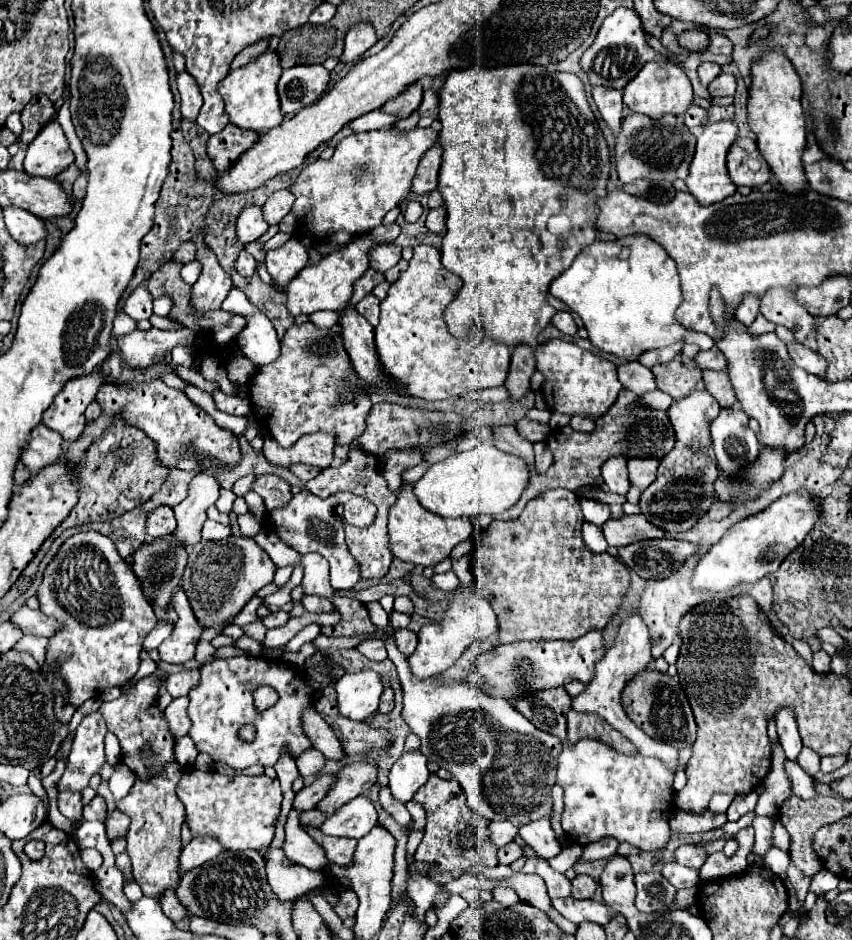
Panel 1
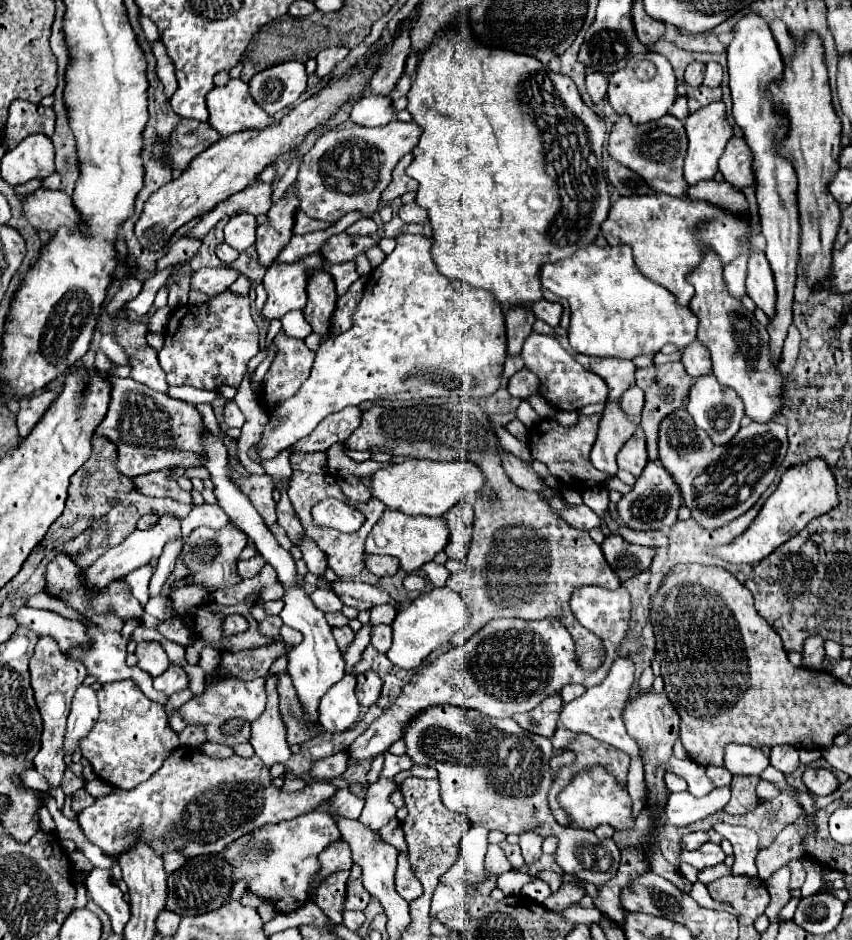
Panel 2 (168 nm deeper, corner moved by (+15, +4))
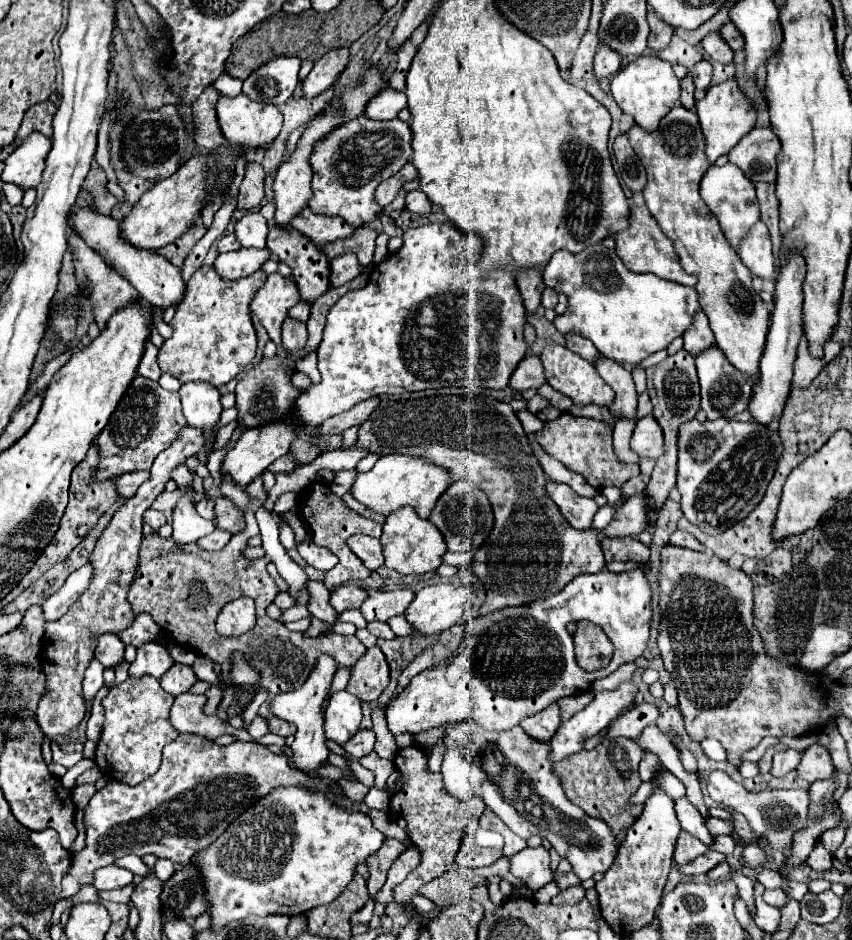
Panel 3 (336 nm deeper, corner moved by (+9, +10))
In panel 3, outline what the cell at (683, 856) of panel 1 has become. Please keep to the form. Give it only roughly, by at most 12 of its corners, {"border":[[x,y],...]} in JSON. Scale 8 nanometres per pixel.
{"border":[[709,818],[707,828],[711,834],[733,834],[733,822]]}

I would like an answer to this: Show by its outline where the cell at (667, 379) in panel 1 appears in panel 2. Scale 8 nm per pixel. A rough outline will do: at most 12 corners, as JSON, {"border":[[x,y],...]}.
{"border":[[681,362],[639,368],[641,428],[657,458],[657,426],[683,406],[693,378]]}

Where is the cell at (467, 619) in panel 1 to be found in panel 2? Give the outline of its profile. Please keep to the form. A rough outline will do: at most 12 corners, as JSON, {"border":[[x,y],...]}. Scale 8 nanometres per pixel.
{"border":[[451,588],[403,608],[387,658],[415,670],[471,622]]}

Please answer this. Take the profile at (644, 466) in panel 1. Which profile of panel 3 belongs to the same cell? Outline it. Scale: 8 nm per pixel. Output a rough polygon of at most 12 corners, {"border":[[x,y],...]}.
{"border":[[651,414],[637,422],[631,450],[659,458],[665,452],[663,430]]}

